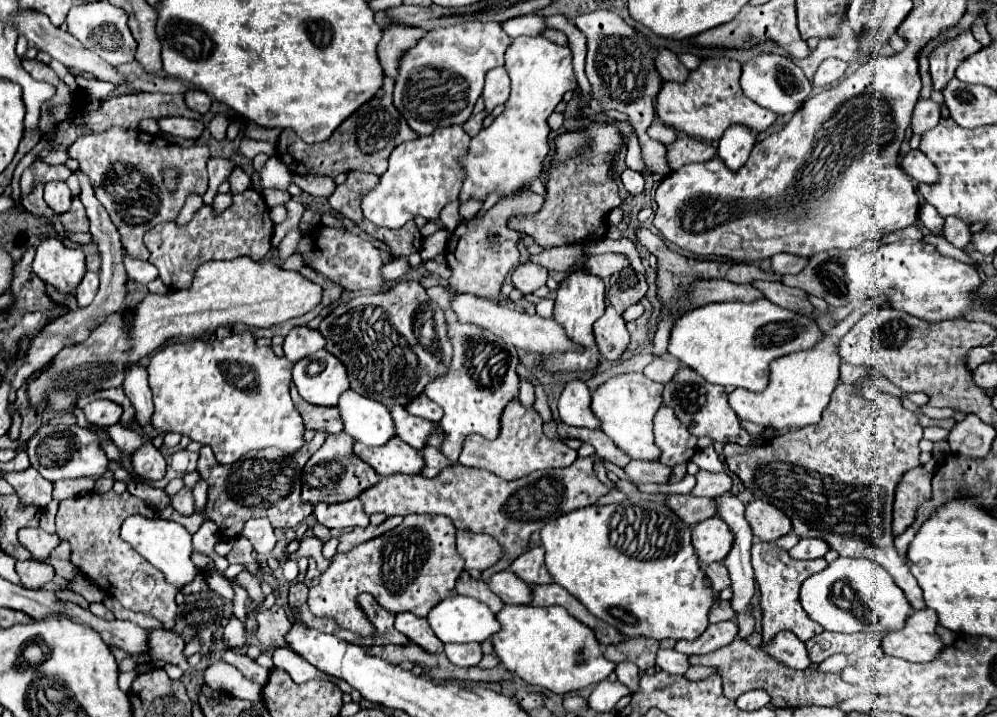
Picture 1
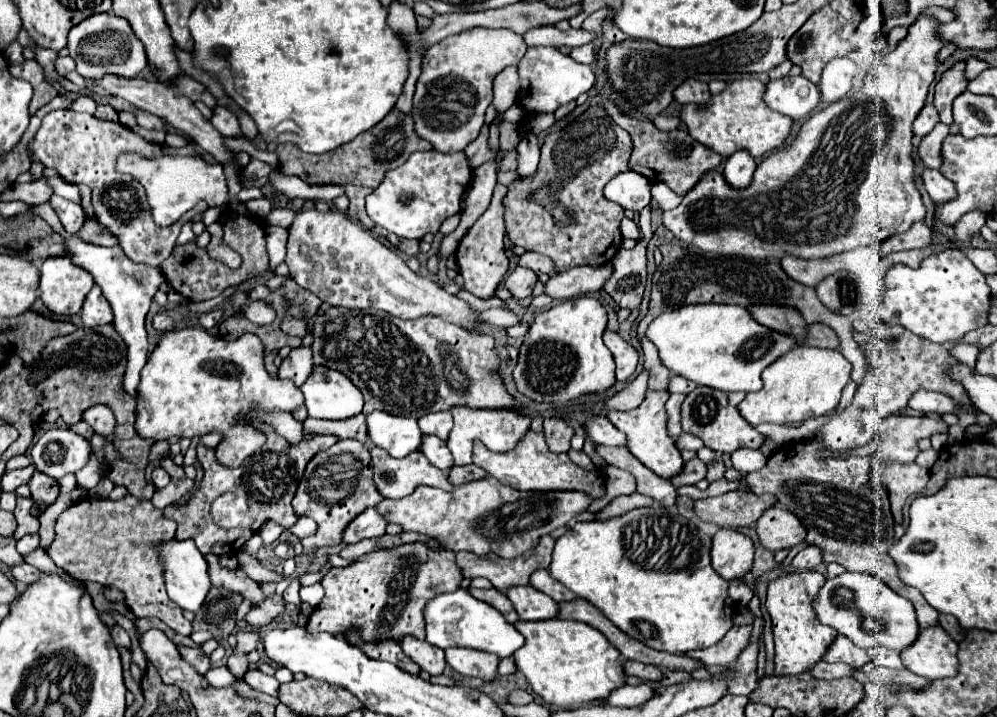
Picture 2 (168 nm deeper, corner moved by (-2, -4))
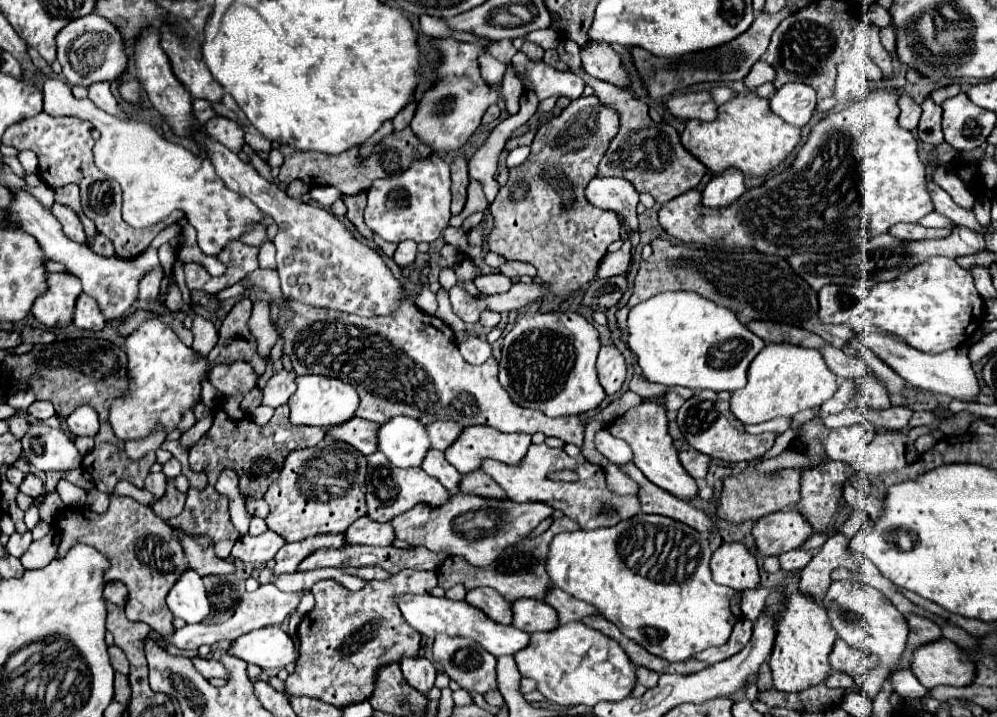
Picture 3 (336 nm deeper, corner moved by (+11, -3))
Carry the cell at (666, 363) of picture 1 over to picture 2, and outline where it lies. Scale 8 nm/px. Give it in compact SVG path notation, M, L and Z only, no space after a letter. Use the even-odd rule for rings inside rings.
M672 375L670 379L668 379L668 391L670 393L690 393L692 389L696 387L696 383L694 381L688 381L688 379L684 379L684 377L680 377L680 375Z

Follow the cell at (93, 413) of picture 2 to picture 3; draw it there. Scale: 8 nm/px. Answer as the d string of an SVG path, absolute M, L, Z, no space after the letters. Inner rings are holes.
M81 406L67 418L67 426L73 436L95 436L99 432L97 412L91 406Z

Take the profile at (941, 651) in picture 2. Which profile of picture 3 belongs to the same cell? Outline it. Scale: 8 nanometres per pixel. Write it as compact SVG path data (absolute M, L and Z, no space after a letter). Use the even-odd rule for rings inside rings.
M941 638L929 646L921 646L913 654L911 672L925 688L935 686L969 686L975 678L975 662L953 642Z

